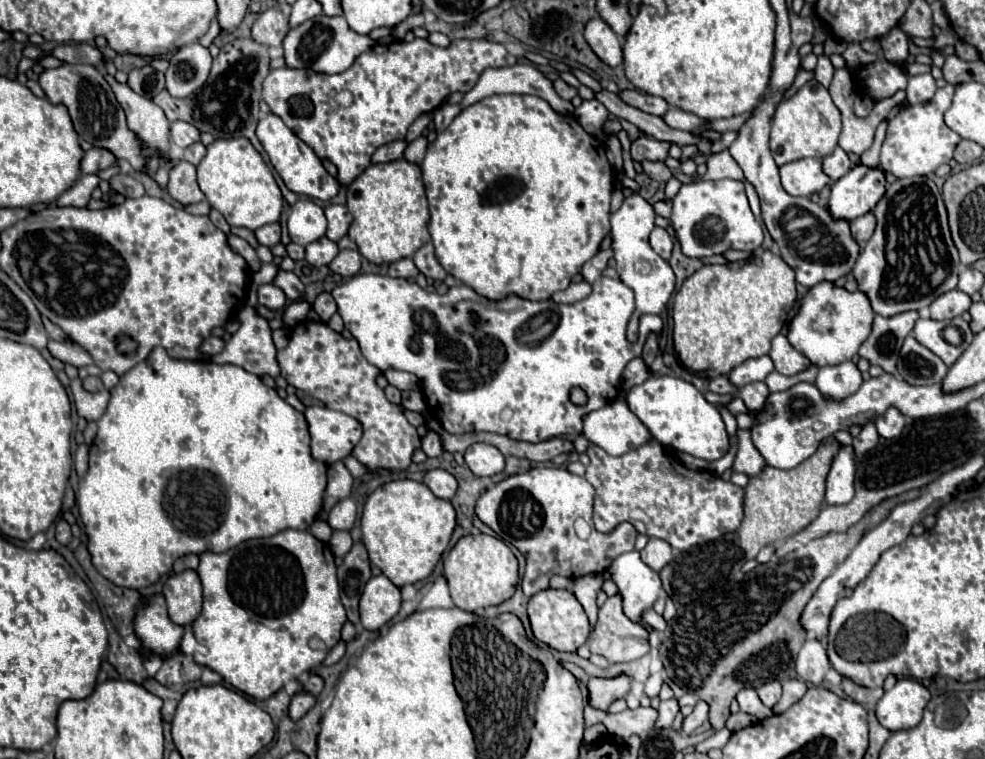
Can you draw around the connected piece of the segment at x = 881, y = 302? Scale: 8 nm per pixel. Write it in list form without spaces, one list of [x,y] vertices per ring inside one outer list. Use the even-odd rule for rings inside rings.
[[[909,177],[893,181],[875,205],[873,215],[877,227],[859,253],[853,277],[857,279],[857,289],[867,293],[877,315],[891,317],[911,309],[919,311],[957,287],[961,263],[949,233],[941,191],[931,179]]]

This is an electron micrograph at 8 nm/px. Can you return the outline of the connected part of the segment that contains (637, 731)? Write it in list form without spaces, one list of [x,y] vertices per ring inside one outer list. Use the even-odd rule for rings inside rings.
[[[585,706],[585,725],[591,726],[603,723],[609,731],[609,735],[629,739],[631,735],[641,735],[655,727],[659,713],[653,707],[637,707],[637,709],[625,709],[621,713],[609,713],[593,707]]]

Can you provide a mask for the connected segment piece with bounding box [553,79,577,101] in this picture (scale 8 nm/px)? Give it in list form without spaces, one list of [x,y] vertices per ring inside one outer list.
[[[557,79],[553,85],[555,85],[555,91],[557,91],[563,99],[567,99],[567,101],[571,101],[571,99],[577,95],[577,89],[571,87],[571,85],[567,85],[563,79]]]

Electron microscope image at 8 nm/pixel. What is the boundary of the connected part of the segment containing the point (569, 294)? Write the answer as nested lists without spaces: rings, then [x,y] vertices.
[[[587,281],[581,283],[571,283],[565,291],[557,291],[553,295],[555,303],[577,303],[581,299],[585,299],[591,293],[591,285]]]

